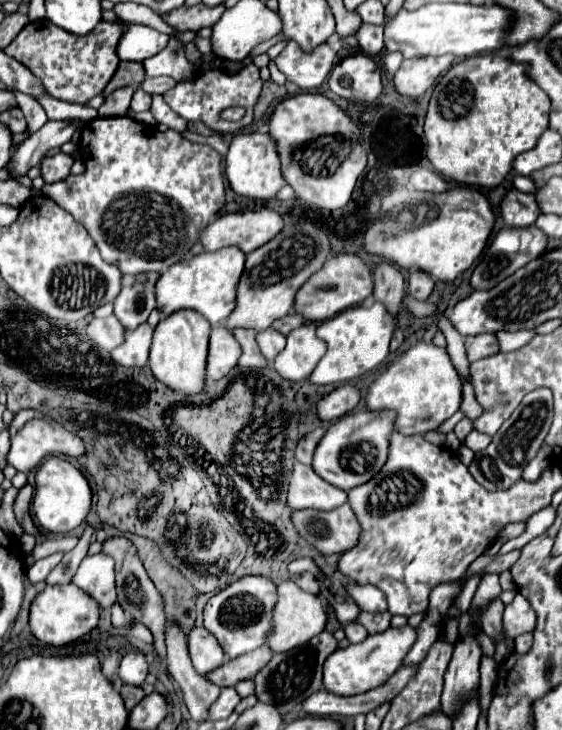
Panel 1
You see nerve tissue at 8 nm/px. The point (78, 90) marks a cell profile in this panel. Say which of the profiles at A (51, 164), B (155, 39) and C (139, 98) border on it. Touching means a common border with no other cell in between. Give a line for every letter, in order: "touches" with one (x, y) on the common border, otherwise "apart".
A: apart
B: touches (118, 43)
C: apart

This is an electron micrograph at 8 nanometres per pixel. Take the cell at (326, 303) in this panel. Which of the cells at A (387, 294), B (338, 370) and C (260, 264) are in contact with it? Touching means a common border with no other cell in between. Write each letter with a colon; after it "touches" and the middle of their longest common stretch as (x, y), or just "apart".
A: touches (374, 282)
B: touches (340, 312)
C: touches (308, 279)

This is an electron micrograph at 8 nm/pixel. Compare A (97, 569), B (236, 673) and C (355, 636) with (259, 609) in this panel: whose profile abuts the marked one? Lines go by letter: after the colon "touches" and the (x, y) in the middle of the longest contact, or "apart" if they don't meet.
A: apart
B: touches (246, 652)
C: apart

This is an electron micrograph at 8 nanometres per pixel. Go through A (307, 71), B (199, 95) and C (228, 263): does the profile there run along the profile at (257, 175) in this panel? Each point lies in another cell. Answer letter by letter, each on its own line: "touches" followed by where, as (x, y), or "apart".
A: apart
B: touches (238, 131)
C: apart

